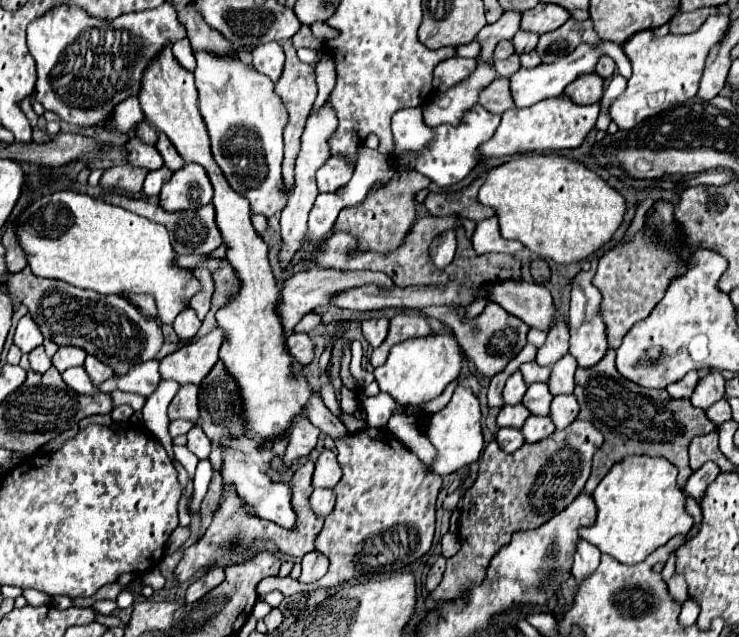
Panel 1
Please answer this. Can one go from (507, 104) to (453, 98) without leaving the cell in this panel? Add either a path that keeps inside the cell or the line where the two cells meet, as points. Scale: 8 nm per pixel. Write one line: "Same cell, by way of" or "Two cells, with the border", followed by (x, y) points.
Two cells, with the border (478, 105), (478, 97), (480, 97), (484, 87), (492, 84), (493, 80), (498, 77)

